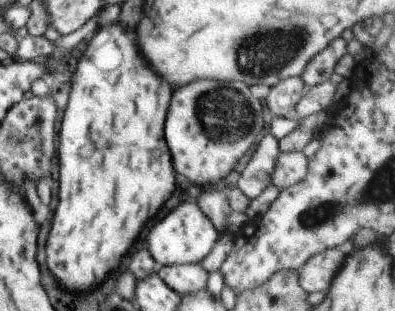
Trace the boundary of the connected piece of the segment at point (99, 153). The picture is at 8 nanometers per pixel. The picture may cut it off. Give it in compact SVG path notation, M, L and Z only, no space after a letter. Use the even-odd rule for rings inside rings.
M117 21L111 25L98 28L87 42L86 52L78 62L77 70L72 76L73 86L70 88L69 101L64 111L65 116L63 116L61 130L59 130L59 148L57 148L57 154L59 154L59 202L57 202L57 210L55 210L55 216L53 216L53 226L51 226L49 240L47 240L47 266L49 266L51 274L55 276L55 280L59 282L59 286L69 290L69 292L89 292L89 290L97 288L99 284L103 284L105 278L121 264L121 258L129 252L129 248L133 246L133 240L139 238L145 224L149 224L149 220L153 220L161 212L165 202L175 192L175 170L173 170L173 164L171 164L169 148L165 144L165 136L163 136L165 114L167 114L169 100L173 96L169 84L165 80L159 80L159 76L155 76L145 66L137 46L135 46L133 36L126 33Z

